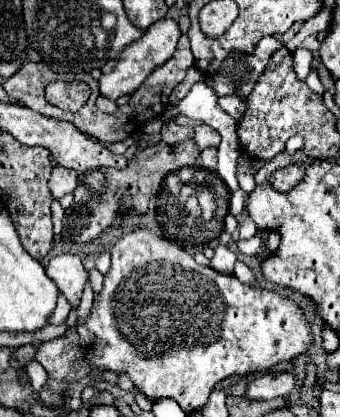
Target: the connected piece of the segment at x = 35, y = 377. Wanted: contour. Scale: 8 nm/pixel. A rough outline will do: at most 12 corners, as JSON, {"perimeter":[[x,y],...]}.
{"perimeter":[[27,362],[29,378],[35,382],[37,392],[47,382],[47,372],[39,362]]}

